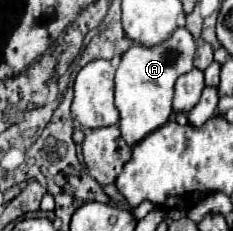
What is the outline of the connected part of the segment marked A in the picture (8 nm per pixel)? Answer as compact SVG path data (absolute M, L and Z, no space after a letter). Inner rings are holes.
M176 29L176 33L164 41L164 45L154 45L152 49L144 49L142 45L132 45L120 61L120 67L116 69L116 107L120 111L120 131L122 131L122 139L128 145L136 145L140 143L146 135L150 135L152 131L156 131L158 127L166 125L170 121L172 115L172 93L174 93L174 83L180 75L192 71L192 61L194 61L194 53L196 53L196 45L192 35L188 33L188 29Z

